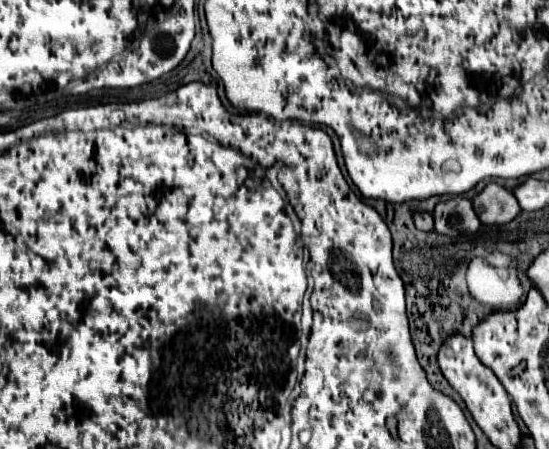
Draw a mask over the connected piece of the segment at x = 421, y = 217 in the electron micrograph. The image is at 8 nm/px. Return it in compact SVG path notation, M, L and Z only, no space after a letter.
M427 212L415 214L415 226L423 232L433 232L433 216L427 214Z

